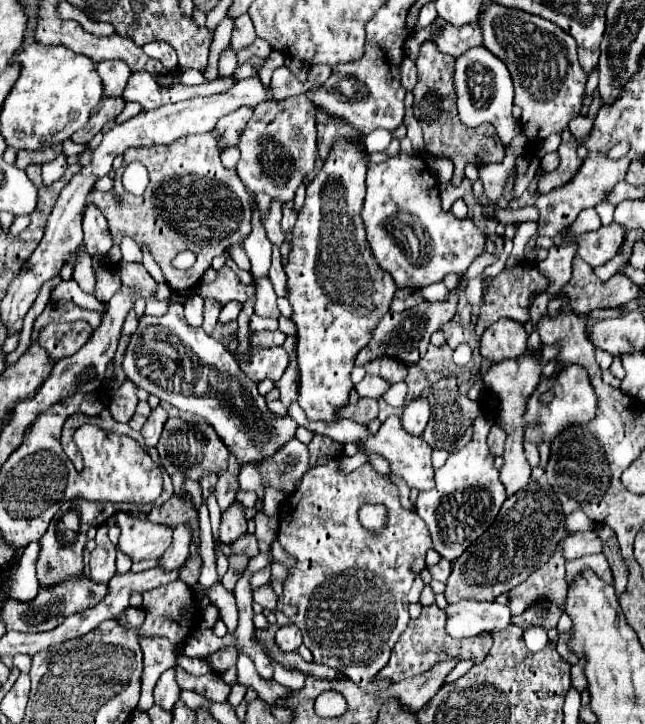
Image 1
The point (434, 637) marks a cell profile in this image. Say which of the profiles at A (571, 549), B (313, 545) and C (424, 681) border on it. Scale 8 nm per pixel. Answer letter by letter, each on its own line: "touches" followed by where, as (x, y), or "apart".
A: apart
B: touches (390, 656)
C: touches (429, 669)

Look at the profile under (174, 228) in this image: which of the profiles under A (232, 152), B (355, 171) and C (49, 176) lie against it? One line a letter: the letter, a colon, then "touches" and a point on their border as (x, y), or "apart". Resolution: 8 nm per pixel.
A: touches (222, 162)
B: apart
C: apart

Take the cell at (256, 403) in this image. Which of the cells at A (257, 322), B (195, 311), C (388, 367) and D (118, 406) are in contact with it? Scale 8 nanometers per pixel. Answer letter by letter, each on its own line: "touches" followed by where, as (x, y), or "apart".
A: apart
B: touches (184, 316)
C: apart
D: touches (133, 382)

